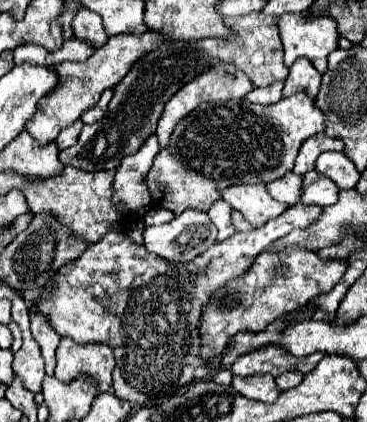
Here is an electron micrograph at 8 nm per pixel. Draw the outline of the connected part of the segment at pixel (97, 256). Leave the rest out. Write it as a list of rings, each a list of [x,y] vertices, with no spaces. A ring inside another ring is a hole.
[[[293,205],[263,227],[249,233],[233,233],[225,241],[215,241],[205,255],[197,255],[197,259],[189,263],[163,261],[158,255],[147,252],[144,245],[133,243],[131,237],[109,231],[93,247],[87,247],[79,259],[65,263],[65,267],[57,271],[55,293],[39,305],[39,311],[49,317],[61,337],[71,337],[75,343],[111,345],[115,361],[121,365],[121,389],[115,389],[117,397],[139,405],[159,405],[179,387],[191,383],[197,367],[219,369],[221,359],[233,349],[233,341],[229,341],[225,351],[213,357],[213,361],[199,357],[199,323],[211,293],[221,289],[227,281],[241,277],[255,257],[273,241],[289,235],[293,229],[313,225],[313,221],[321,217],[321,211],[323,209],[317,205]],[[153,259],[161,261],[161,265],[151,265]]]

